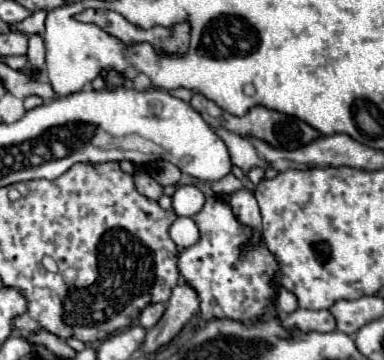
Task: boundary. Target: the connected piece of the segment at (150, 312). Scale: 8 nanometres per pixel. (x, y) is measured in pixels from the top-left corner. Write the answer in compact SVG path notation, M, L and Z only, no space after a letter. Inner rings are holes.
M151 303L143 309L143 313L139 315L139 323L145 327L145 329L151 329L163 315L165 311L165 305L163 303Z

